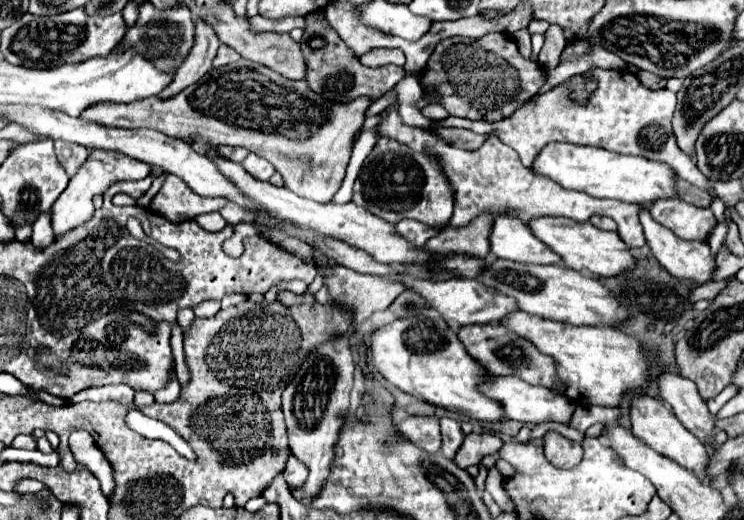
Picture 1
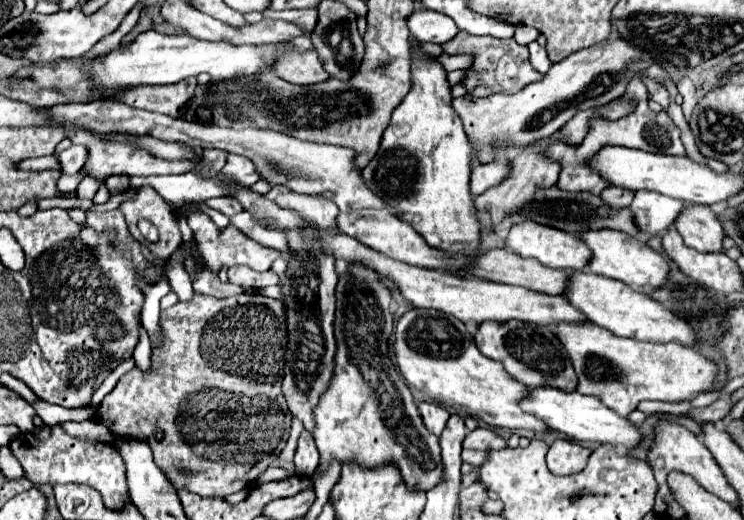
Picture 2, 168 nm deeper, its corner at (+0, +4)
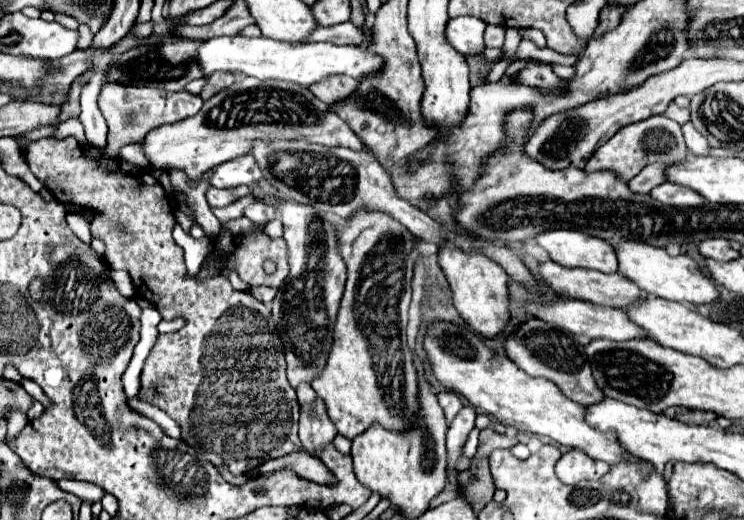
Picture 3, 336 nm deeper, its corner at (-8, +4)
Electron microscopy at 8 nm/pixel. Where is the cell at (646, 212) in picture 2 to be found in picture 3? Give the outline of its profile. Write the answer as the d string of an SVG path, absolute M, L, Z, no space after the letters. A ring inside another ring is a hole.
M662 183L660 187L654 187L650 193L660 203L676 205L676 207L696 207L704 203L704 197L700 193L692 191L690 187L676 185L676 183Z

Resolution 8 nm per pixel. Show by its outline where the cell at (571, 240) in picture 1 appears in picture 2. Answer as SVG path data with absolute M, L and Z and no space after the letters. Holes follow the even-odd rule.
M588 229L580 233L582 241L588 245L592 251L592 257L588 261L588 267L584 267L586 273L596 273L604 275L616 281L622 281L634 289L652 289L664 285L664 279L668 277L668 263L666 259L650 249L648 245L640 243L636 237L624 233L624 231L614 231L614 229Z

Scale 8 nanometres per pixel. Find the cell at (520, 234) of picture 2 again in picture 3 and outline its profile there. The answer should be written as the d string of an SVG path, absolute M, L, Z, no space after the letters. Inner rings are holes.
M558 229L538 235L536 241L550 253L552 261L564 267L584 267L602 273L618 271L618 259L614 247L604 239L592 237L588 233Z

